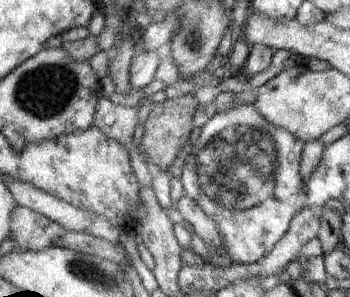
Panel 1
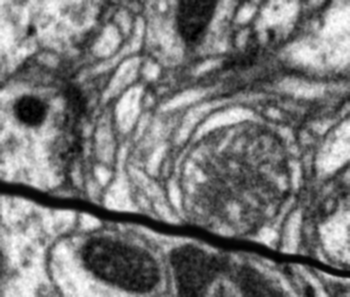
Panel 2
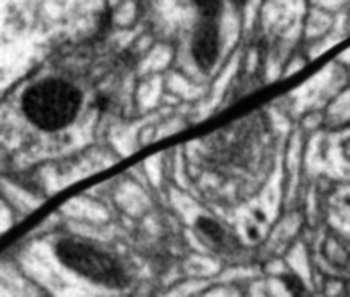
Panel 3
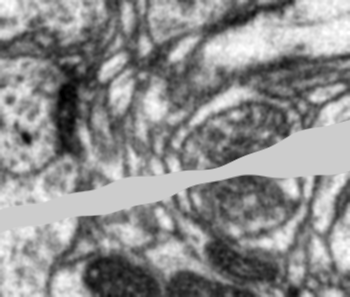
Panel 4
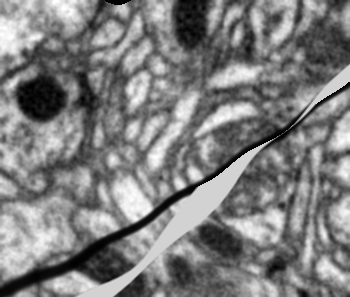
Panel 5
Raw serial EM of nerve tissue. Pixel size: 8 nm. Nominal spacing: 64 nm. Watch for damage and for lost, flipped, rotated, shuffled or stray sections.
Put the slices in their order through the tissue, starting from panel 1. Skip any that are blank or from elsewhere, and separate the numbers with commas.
1, 3, 5, 2, 4

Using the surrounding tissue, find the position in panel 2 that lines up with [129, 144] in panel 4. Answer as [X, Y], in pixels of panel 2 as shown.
[130, 177]

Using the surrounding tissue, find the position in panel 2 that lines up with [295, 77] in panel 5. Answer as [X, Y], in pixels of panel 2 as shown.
[294, 84]

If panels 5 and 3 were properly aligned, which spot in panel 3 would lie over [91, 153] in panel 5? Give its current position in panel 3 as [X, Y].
[98, 162]

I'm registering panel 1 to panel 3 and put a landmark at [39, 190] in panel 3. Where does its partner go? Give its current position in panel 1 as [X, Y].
[31, 177]

